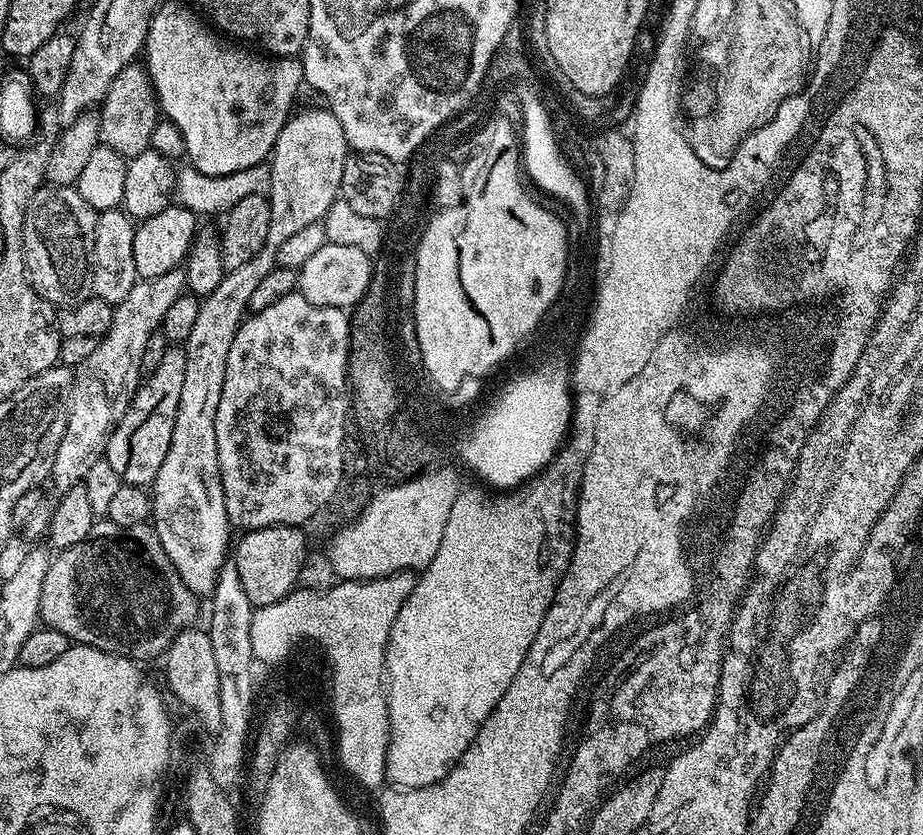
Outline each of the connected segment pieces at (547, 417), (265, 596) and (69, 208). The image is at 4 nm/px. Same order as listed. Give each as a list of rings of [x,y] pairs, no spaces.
[[[545,347],[543,355],[538,360],[536,372],[518,380],[508,388],[508,392],[498,400],[498,404],[488,412],[488,416],[476,426],[472,432],[471,443],[464,450],[464,457],[471,461],[470,470],[478,474],[487,485],[498,490],[511,490],[533,478],[559,452],[565,443],[571,429],[574,400],[571,382],[560,382],[564,378],[571,378],[571,366],[558,366],[560,358],[554,358],[556,349]]]
[[[279,524],[244,532],[237,544],[235,541],[234,563],[238,578],[242,578],[242,590],[246,590],[246,598],[250,598],[253,609],[286,598],[301,583],[300,571],[308,556],[308,540],[300,532],[303,531],[299,527]]]
[[[48,184],[30,198],[30,207],[26,209],[26,222],[24,223],[24,261],[28,267],[28,281],[46,302],[50,302],[57,309],[72,308],[84,300],[93,299],[92,251],[95,250],[95,224],[97,213],[78,194],[73,186],[54,186]]]

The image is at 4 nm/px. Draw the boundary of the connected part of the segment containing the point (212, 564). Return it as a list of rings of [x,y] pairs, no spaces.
[[[327,107],[308,108],[305,112],[297,111],[284,123],[278,134],[276,144],[272,147],[272,155],[268,169],[270,170],[270,190],[266,194],[270,206],[270,230],[266,233],[266,242],[250,262],[243,266],[225,271],[222,282],[209,296],[200,300],[198,319],[190,329],[190,338],[182,347],[186,354],[186,379],[182,381],[182,398],[178,398],[178,414],[174,418],[174,434],[170,434],[170,450],[166,450],[166,458],[158,469],[155,480],[150,485],[152,498],[151,523],[162,542],[162,550],[174,562],[174,570],[190,586],[195,596],[211,597],[214,586],[218,582],[218,574],[230,556],[230,525],[226,514],[224,491],[220,481],[218,466],[218,442],[214,438],[214,414],[218,414],[218,401],[222,398],[222,378],[226,378],[226,358],[230,355],[230,346],[234,342],[234,334],[240,329],[248,312],[250,294],[270,270],[278,267],[276,255],[282,246],[298,230],[311,224],[321,223],[330,206],[340,196],[342,182],[342,166],[350,154],[346,138],[342,134],[342,126],[338,118]]]

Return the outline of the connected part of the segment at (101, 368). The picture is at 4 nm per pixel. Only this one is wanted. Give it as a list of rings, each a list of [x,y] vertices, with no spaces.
[[[180,270],[149,280],[137,279],[126,298],[113,307],[110,330],[97,339],[90,355],[75,365],[66,434],[62,434],[62,442],[58,442],[58,454],[54,454],[50,477],[50,484],[56,487],[57,493],[84,483],[86,470],[90,470],[94,462],[104,459],[110,434],[118,426],[122,414],[126,414],[132,396],[142,383],[142,350],[146,350],[150,334],[161,331],[166,310],[170,310],[170,306],[174,306],[177,298],[185,292],[184,274]]]

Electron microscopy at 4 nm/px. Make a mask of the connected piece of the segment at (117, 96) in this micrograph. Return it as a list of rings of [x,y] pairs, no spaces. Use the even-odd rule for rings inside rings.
[[[139,63],[127,64],[114,78],[110,90],[98,108],[100,117],[100,143],[103,147],[131,158],[151,149],[150,134],[154,134],[154,126],[158,119],[158,105],[156,91],[152,89],[152,82],[148,73]]]

